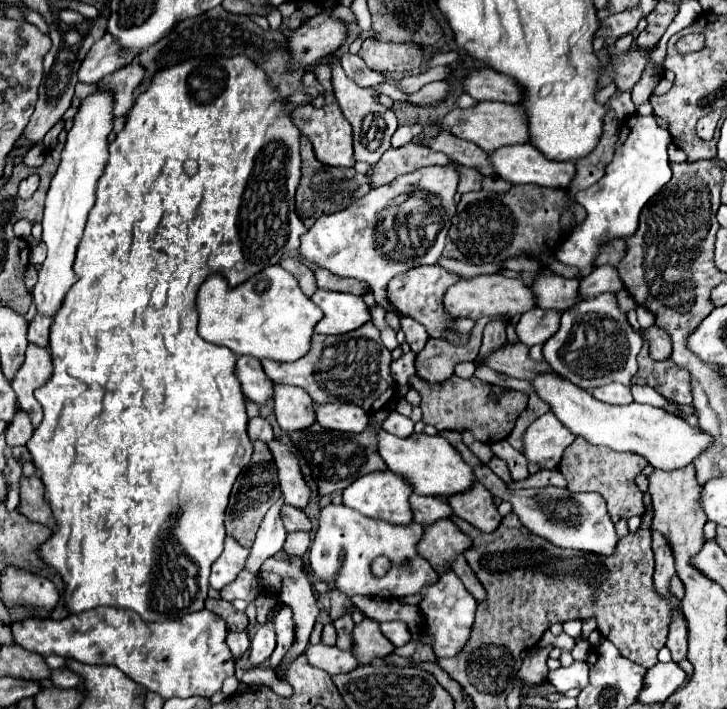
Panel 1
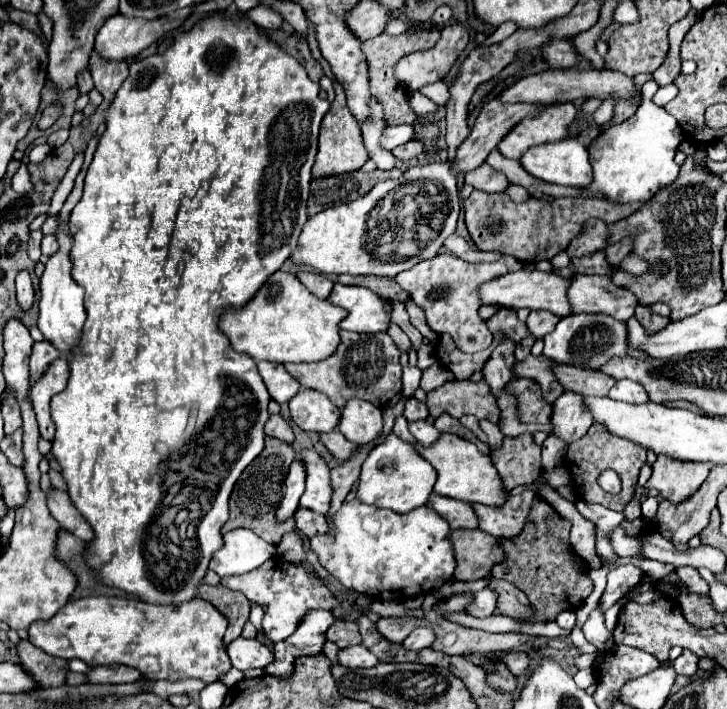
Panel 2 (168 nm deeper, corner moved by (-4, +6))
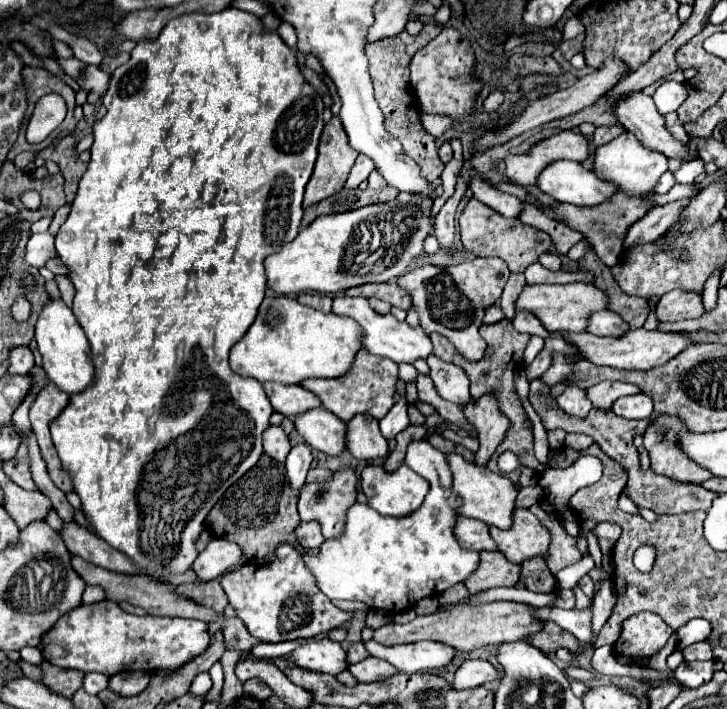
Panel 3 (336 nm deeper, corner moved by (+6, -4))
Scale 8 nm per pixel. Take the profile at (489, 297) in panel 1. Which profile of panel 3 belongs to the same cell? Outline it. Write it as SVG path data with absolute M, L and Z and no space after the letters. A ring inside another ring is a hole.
M570 283L570 285L526 285L516 301L516 309L532 311L542 325L550 331L586 331L588 319L602 309L608 309L606 293L594 285L586 283Z

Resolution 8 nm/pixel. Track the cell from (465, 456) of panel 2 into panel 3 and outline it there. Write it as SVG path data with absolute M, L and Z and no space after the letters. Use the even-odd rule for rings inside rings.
M452 453L448 455L448 463L454 475L454 491L462 497L464 505L460 507L460 515L464 517L474 517L480 519L488 525L494 525L498 529L506 529L512 525L512 515L514 515L514 501L518 495L518 487L504 475L492 473L488 467L478 467L476 463L466 463L460 455Z

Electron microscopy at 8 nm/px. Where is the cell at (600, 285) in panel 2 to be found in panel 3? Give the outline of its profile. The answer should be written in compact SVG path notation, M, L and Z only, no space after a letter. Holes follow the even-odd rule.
M600 311L590 317L588 329L592 335L602 335L602 337L622 337L628 331L628 323L622 321L622 317L614 311Z

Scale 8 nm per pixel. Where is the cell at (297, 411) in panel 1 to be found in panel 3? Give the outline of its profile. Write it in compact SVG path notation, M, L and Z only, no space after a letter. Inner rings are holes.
M324 407L298 415L294 425L312 449L332 457L346 451L346 423Z

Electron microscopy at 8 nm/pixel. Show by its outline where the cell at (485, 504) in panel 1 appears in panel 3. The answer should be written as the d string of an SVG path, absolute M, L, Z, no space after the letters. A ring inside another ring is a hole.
M516 509L514 525L506 531L490 527L490 535L498 543L500 553L518 565L532 557L548 559L550 531L528 509Z

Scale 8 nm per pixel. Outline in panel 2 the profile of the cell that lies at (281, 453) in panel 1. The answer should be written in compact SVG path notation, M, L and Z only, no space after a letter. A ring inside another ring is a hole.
M302 449L296 453L296 459L306 467L306 491L300 497L300 505L312 509L316 513L326 513L332 487L330 487L330 471L324 459L314 449Z

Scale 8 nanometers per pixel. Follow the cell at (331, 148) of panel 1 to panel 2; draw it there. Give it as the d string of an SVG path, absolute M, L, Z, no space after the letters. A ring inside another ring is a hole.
M334 79L334 91L336 91L336 99L332 101L328 113L322 119L320 125L320 137L318 137L318 153L316 153L316 163L312 169L312 177L324 177L324 175L340 175L340 173L350 173L360 169L366 159L368 153L362 145L362 135L360 135L360 127L356 117L352 115L352 111L346 105L346 95L342 85Z

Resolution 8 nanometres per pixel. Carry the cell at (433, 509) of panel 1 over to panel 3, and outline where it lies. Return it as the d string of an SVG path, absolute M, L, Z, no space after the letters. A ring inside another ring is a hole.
M458 517L456 523L456 537L466 549L476 551L498 551L498 545L490 537L488 525L470 517Z

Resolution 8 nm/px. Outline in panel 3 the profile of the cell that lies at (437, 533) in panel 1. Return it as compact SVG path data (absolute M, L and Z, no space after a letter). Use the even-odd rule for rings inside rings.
M484 551L478 571L474 571L464 583L472 595L494 587L514 587L520 581L520 569L520 565L510 563L502 553Z

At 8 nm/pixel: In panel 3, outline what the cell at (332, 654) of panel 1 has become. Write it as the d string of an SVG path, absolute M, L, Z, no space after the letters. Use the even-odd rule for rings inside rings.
M368 657L356 665L350 665L350 673L360 681L360 683L372 683L372 681L384 681L392 675L398 673L398 669L384 659Z

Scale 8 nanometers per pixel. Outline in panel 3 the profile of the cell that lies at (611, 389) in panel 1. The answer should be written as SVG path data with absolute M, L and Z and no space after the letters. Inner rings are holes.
M644 393L622 397L612 405L612 411L624 419L646 419L652 415L652 399Z

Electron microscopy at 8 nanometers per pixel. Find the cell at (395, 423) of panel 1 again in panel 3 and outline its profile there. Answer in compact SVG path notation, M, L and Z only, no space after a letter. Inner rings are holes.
M422 439L418 443L410 443L410 447L406 451L406 465L430 481L430 493L426 495L424 503L412 515L386 517L386 515L380 515L378 511L374 511L370 505L356 503L354 507L350 507L350 511L346 515L344 535L340 539L324 541L318 555L314 555L314 557L304 555L306 565L316 575L320 591L326 593L328 599L332 599L332 601L336 601L336 599L364 601L372 609L400 613L404 609L412 609L424 597L440 595L442 591L464 581L468 575L472 575L478 569L480 551L460 547L460 543L454 535L454 525L458 519L458 507L462 505L462 499L452 491L452 473L450 473L446 455Z

